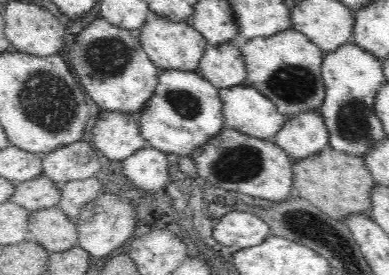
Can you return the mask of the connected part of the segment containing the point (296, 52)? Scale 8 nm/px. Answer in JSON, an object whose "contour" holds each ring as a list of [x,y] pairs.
{"contour":[[[292,27],[275,35],[255,37],[241,45],[247,75],[243,85],[255,87],[270,99],[277,111],[287,118],[303,111],[316,111],[323,105],[325,85],[321,63],[324,51]]]}

